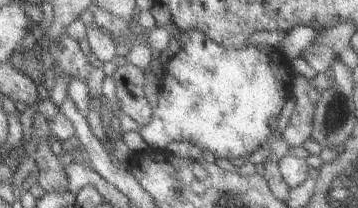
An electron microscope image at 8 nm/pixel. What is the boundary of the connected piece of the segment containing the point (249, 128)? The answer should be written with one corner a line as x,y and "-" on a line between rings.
182,31
178,39
181,41
180,50
162,65
156,104
151,108
150,121
135,132
149,149
165,149
170,142
186,141
201,152
212,153
216,159
231,160
250,155
271,134
290,94
290,84
295,75
290,70
289,62
284,61
268,45
226,49
206,39
199,31

